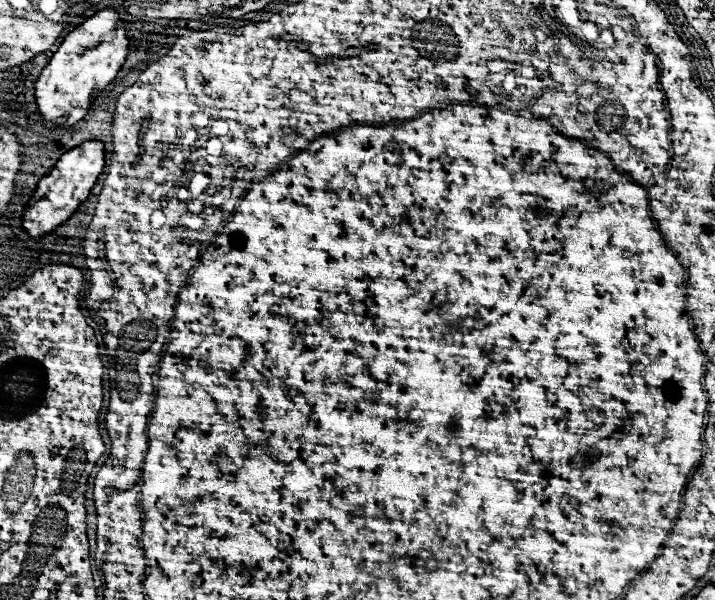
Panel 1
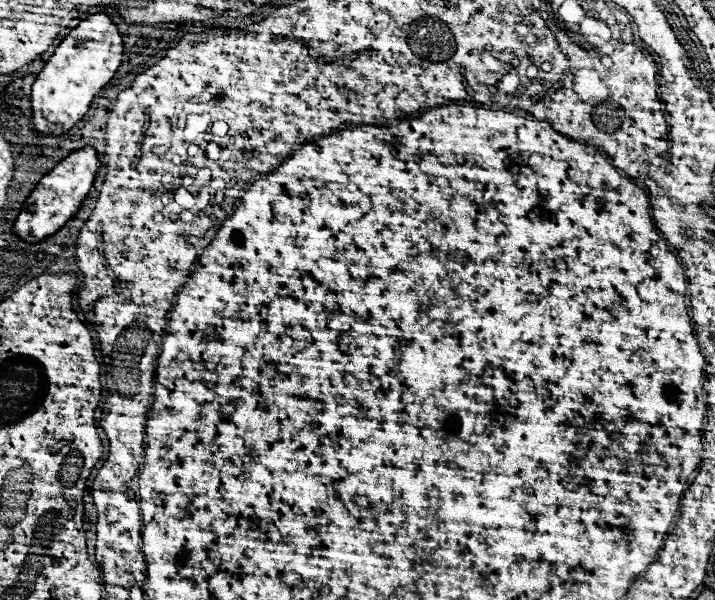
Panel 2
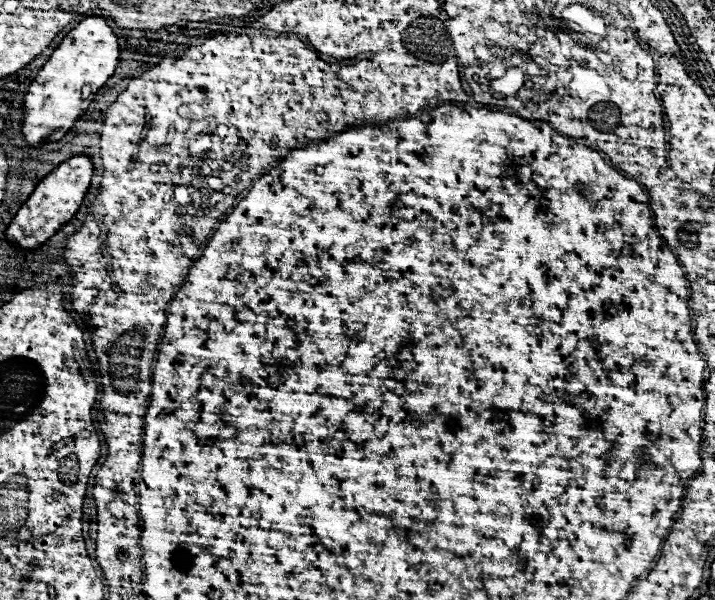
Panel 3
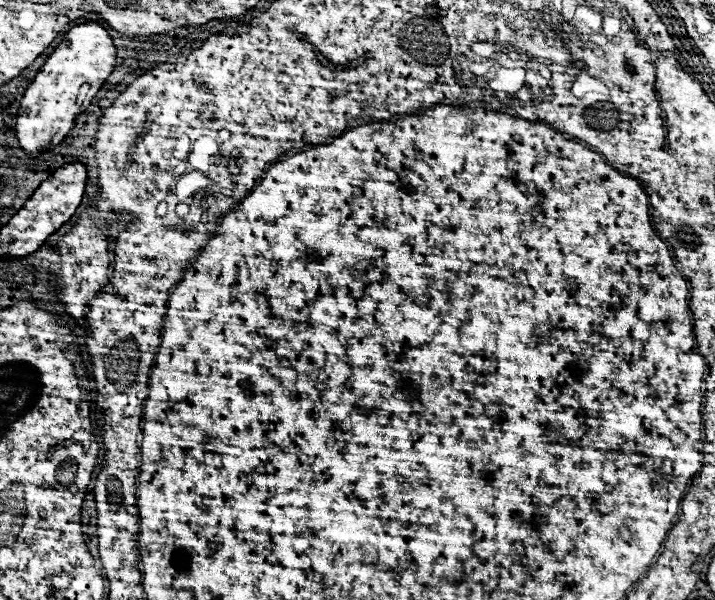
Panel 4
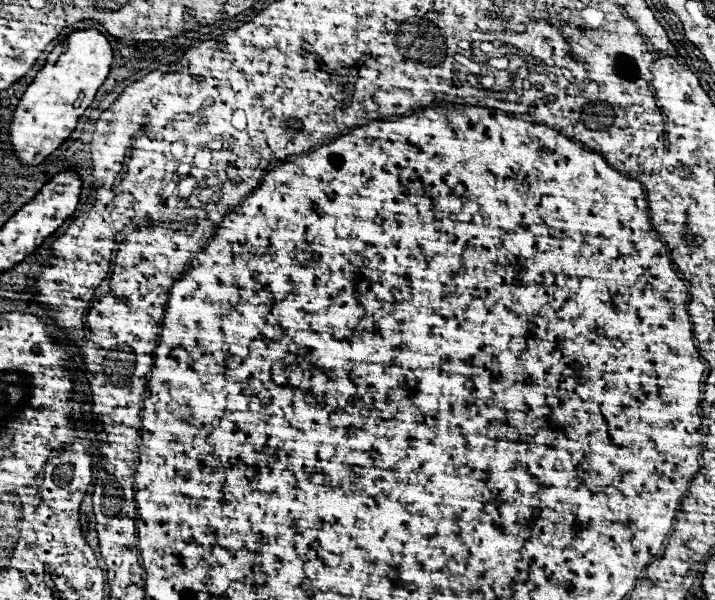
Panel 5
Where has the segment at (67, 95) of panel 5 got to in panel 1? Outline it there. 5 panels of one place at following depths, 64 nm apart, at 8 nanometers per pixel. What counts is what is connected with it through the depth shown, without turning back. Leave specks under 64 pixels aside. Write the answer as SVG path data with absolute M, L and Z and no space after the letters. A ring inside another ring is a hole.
M108 8L96 12L92 18L76 26L54 52L50 62L44 66L36 80L36 106L46 120L48 128L72 126L82 120L92 100L116 78L118 70L126 62L128 38L126 30L120 28L118 12ZM62 120L62 122L54 122Z

